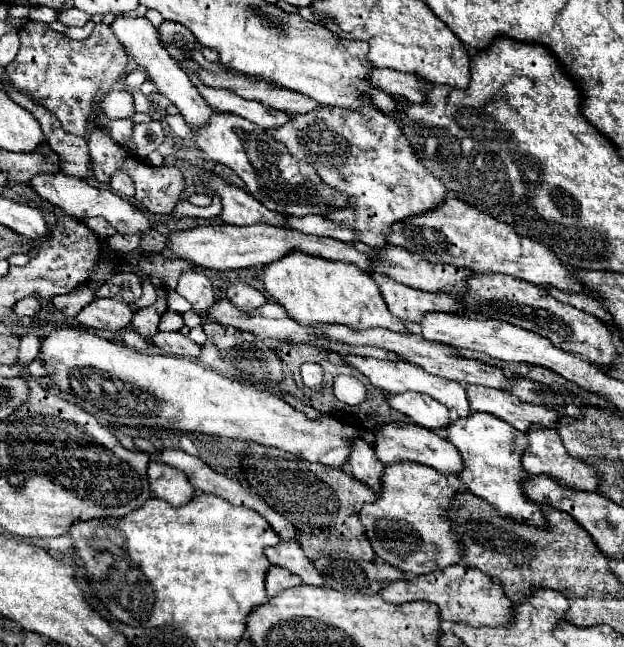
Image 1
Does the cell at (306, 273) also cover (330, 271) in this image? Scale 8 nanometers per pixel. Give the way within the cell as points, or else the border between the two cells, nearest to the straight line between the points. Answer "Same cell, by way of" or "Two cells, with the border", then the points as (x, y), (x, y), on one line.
Same cell, by way of (319, 269)

